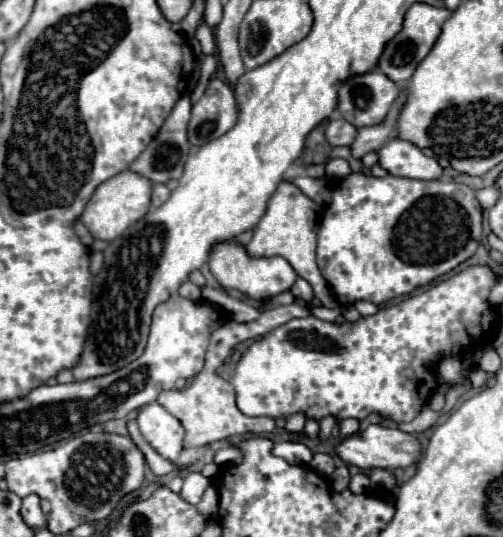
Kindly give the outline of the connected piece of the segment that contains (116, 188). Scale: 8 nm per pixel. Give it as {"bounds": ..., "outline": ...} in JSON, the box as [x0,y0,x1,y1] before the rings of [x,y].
{"bounds":[79,170,153,242],"outline":[[[125,170],[97,186],[79,220],[85,224],[85,228],[91,232],[93,238],[107,240],[107,242],[115,240],[117,236],[121,236],[121,232],[125,232],[125,228],[129,228],[129,224],[135,224],[137,220],[141,220],[141,216],[145,216],[145,212],[149,210],[151,186],[153,184],[149,184],[145,176],[137,176],[135,172]]]}

